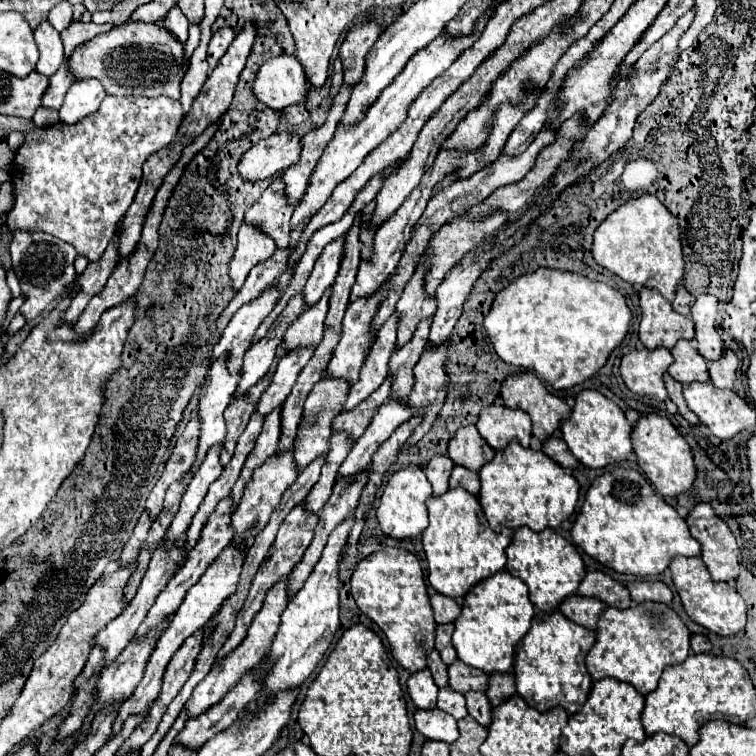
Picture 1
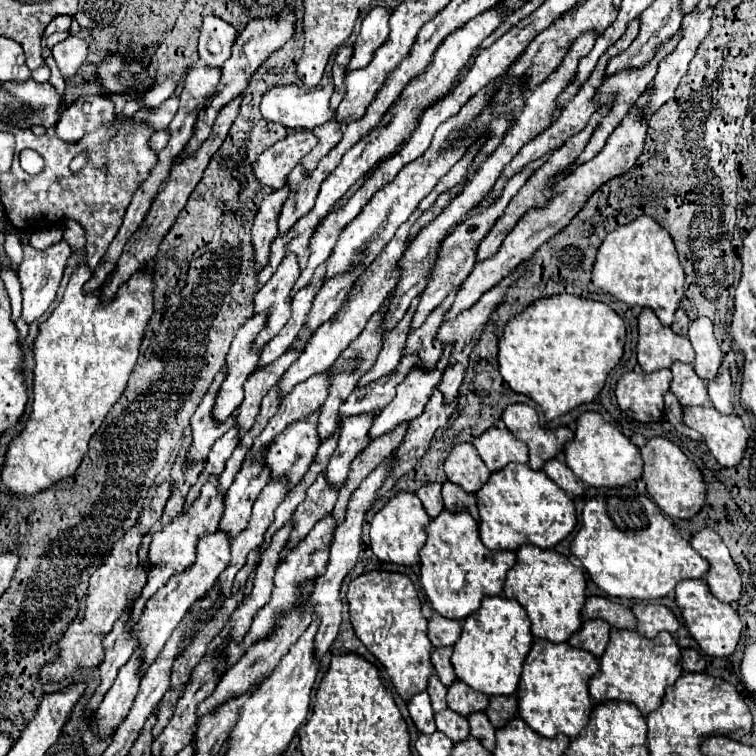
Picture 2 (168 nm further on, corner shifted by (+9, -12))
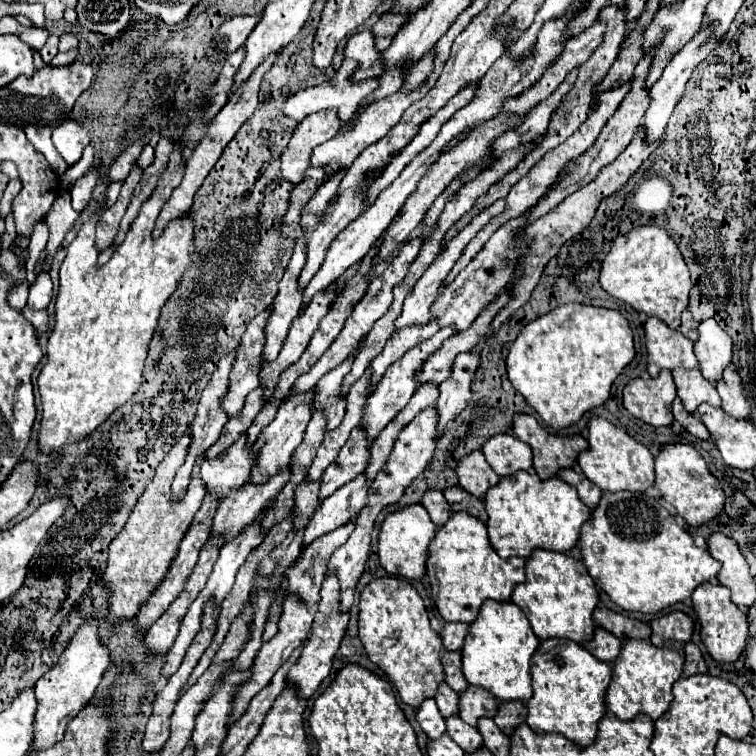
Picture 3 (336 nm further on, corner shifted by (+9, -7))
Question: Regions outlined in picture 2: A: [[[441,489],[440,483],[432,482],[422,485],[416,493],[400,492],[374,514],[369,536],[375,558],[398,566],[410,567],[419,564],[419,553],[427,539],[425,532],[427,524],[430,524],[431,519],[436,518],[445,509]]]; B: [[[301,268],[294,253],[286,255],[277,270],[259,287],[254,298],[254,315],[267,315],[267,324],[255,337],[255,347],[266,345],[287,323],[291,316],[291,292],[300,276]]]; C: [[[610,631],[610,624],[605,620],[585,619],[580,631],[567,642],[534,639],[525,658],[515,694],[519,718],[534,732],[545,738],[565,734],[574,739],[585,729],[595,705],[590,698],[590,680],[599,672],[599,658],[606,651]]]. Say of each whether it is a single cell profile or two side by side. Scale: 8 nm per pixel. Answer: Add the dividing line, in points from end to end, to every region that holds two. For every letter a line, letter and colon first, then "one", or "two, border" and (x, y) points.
A: two, border (416, 493), (423, 509), (431, 518)
B: one
C: two, border (566, 642), (575, 647), (586, 649), (598, 658)

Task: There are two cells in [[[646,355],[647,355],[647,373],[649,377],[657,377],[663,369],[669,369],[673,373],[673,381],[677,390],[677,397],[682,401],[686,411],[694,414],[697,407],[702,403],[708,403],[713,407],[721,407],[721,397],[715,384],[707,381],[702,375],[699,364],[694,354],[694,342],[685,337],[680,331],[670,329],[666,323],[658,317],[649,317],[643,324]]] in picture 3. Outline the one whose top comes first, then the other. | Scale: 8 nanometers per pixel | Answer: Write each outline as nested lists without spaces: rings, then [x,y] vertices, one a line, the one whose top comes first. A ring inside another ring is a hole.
[[[649,317],[642,329],[646,340],[646,367],[649,377],[657,377],[663,369],[673,371],[678,367],[699,367],[693,350],[694,342],[680,331],[670,329],[658,317]]]
[[[678,367],[671,373],[673,373],[677,397],[682,401],[686,411],[694,414],[702,403],[721,407],[721,397],[719,397],[715,384],[704,378],[699,367],[692,369]]]

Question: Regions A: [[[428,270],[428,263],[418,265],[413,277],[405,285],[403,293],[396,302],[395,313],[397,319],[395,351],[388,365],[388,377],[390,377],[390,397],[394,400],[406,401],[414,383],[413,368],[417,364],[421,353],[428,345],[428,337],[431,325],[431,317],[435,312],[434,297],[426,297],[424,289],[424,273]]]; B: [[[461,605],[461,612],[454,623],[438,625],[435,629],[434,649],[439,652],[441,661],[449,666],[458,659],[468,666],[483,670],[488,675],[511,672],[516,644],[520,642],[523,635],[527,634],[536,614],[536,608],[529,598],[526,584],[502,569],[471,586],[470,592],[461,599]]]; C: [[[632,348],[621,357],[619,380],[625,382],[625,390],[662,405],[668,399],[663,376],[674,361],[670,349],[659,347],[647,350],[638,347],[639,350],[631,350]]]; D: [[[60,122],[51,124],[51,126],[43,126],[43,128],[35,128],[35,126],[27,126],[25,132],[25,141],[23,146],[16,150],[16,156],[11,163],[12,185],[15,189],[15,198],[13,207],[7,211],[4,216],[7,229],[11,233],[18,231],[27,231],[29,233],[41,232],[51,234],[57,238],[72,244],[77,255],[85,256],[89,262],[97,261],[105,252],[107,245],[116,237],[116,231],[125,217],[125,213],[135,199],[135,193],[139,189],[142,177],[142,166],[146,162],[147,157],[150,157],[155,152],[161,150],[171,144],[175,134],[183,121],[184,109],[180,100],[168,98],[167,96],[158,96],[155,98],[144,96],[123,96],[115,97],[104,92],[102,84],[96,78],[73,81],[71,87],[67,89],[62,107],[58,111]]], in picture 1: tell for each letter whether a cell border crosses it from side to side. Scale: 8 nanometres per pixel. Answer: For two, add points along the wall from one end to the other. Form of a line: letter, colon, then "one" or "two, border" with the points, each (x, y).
A: two, border (430, 317), (428, 316), (424, 319), (415, 328), (412, 336), (395, 351)
B: two, border (454, 623), (451, 643), (457, 658)
C: one
D: two, border (107, 94), (93, 113), (85, 115), (74, 123), (60, 121)

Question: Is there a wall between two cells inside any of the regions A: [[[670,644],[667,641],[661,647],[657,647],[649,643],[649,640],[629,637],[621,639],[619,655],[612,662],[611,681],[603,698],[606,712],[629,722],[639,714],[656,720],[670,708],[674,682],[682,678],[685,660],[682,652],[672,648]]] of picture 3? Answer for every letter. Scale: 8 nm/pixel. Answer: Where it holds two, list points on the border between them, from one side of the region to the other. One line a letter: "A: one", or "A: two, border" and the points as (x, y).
A: one

